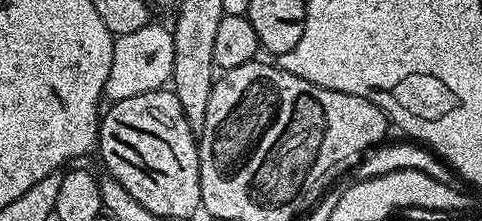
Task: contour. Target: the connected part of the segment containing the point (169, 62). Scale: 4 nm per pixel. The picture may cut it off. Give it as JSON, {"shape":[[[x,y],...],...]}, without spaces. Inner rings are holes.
{"shape":[[[155,23],[117,36],[114,39],[114,58],[111,59],[110,75],[104,84],[104,94],[107,100],[121,101],[146,94],[150,90],[163,88],[172,78],[174,43],[169,28],[162,28]]]}

